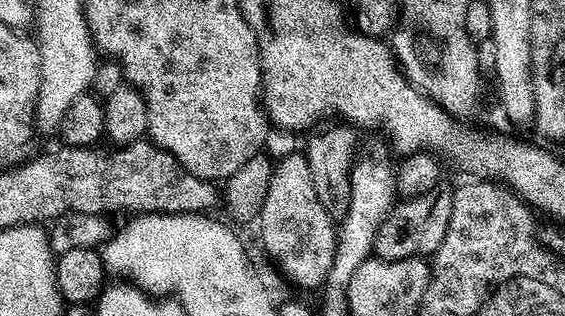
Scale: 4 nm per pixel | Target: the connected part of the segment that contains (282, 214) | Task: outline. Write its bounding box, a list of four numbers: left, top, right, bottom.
[257,154,337,288]

